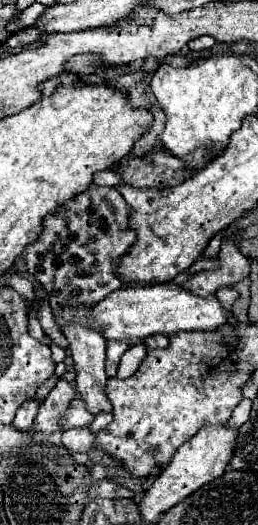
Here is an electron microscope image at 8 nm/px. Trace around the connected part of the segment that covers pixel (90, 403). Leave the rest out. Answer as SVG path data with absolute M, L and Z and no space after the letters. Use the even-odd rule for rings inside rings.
M63 325L61 327L63 335L69 341L71 347L71 357L75 363L75 371L77 371L77 379L75 379L75 387L77 393L81 395L81 399L85 401L87 409L91 413L99 413L99 411L111 411L111 403L105 395L105 383L107 383L107 375L105 375L105 347L107 347L107 339L103 337L103 333L99 333L97 329L85 327L85 325Z

